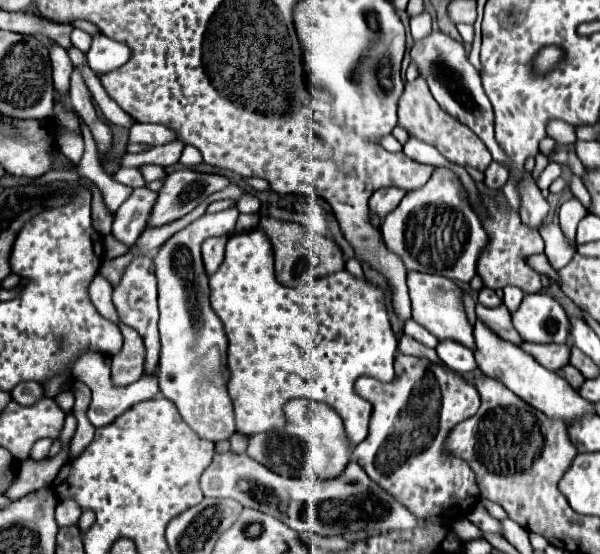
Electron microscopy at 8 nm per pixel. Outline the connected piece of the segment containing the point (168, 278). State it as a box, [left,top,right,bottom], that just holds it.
[152,206,238,440]

